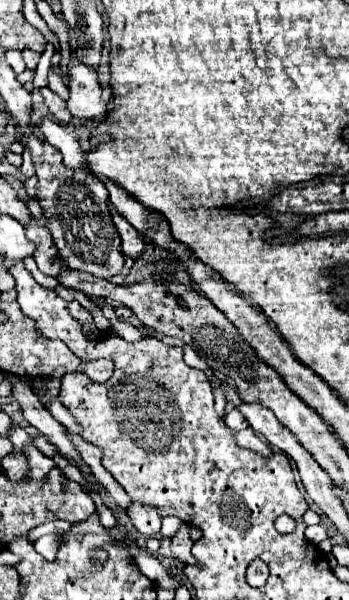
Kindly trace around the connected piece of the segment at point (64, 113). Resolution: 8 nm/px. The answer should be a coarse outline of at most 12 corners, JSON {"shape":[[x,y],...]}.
{"shape":[[39,89],[45,105],[61,123],[71,121],[67,103],[51,89]]}

